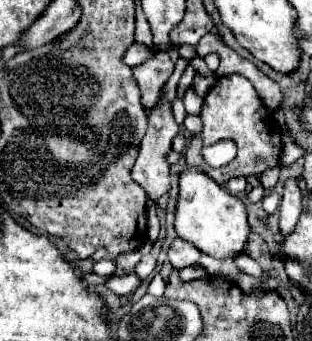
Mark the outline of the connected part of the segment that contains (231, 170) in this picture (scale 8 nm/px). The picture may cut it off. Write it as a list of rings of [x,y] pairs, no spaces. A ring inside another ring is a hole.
[[[230,74],[230,76],[218,78],[214,82],[214,86],[208,90],[208,94],[204,96],[200,118],[202,118],[202,130],[198,134],[190,136],[188,146],[186,146],[186,162],[190,166],[198,166],[200,170],[204,170],[218,184],[224,184],[226,180],[236,178],[236,176],[258,176],[266,168],[278,166],[280,148],[282,148],[280,146],[280,128],[274,124],[270,110],[264,106],[264,102],[256,94],[256,90],[248,78],[244,78],[240,74]],[[224,138],[230,138],[236,142],[238,154],[230,164],[226,164],[222,168],[212,168],[202,158],[202,148],[208,144],[214,144],[218,140],[224,140]]]

